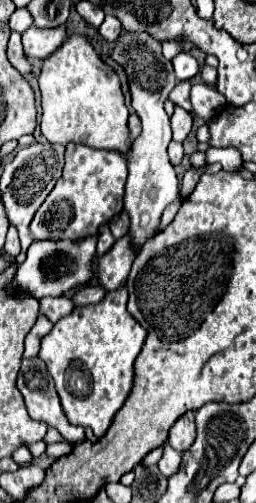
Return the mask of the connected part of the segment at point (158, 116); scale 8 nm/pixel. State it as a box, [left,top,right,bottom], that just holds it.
[111,32,179,250]

